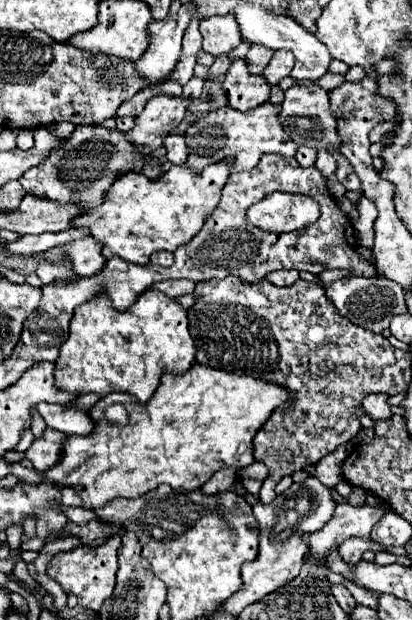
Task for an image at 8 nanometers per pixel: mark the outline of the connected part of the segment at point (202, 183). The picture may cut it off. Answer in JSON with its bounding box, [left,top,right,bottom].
[71,160,231,264]

